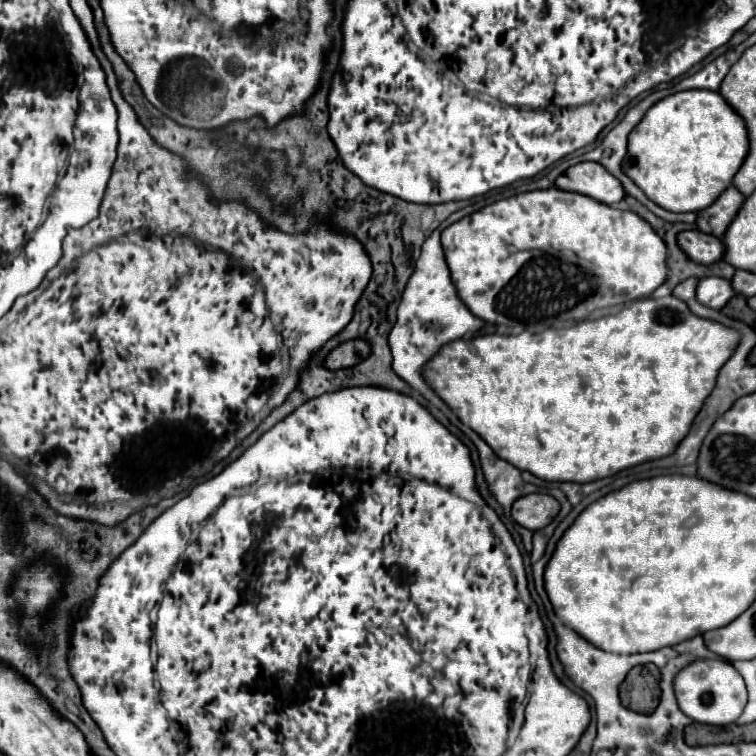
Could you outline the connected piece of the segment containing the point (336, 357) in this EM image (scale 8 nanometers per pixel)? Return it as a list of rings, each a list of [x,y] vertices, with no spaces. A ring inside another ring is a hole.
[[[361,339],[357,341],[347,341],[341,343],[339,347],[335,347],[323,361],[323,365],[329,371],[337,371],[337,369],[345,369],[345,367],[353,367],[359,361],[363,361],[369,355],[369,347],[367,343],[363,343]]]

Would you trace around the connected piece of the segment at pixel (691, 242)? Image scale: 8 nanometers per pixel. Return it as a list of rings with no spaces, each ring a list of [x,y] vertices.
[[[683,231],[677,235],[679,249],[695,263],[715,263],[723,255],[723,241],[701,231]]]

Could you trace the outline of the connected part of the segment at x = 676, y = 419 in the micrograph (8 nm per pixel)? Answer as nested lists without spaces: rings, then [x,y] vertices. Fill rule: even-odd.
[[[663,297],[663,299],[639,299],[621,309],[615,315],[605,315],[595,321],[581,321],[569,329],[547,329],[541,333],[529,333],[523,331],[519,335],[479,335],[473,339],[455,339],[439,349],[431,361],[423,367],[423,379],[433,387],[433,391],[455,411],[455,415],[471,427],[501,459],[507,459],[507,463],[519,467],[521,471],[529,471],[539,479],[545,481],[575,481],[575,483],[587,483],[597,481],[609,475],[615,475],[621,469],[639,465],[643,461],[661,459],[665,455],[671,455],[679,441],[687,435],[695,415],[699,413],[699,407],[703,405],[703,399],[711,393],[711,387],[715,387],[715,375],[723,367],[723,363],[731,357],[735,345],[737,345],[737,331],[723,327],[709,319],[695,317],[687,305],[675,297]]]

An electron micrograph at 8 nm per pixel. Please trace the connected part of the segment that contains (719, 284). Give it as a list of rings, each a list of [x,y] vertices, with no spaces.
[[[705,277],[697,283],[695,289],[697,301],[711,309],[721,309],[735,293],[731,291],[731,285],[727,279],[721,277]]]

